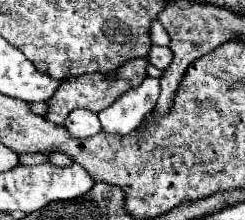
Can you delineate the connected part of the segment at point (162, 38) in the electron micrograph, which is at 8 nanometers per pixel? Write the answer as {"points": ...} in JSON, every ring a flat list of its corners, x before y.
{"points":[[152,21,152,25,150,25,150,41,154,45,168,45,168,33,164,31,160,21]]}

